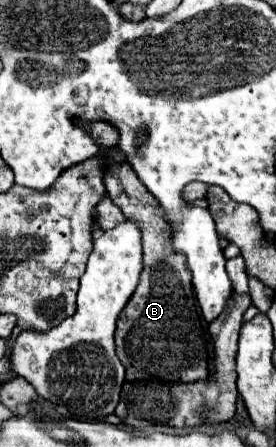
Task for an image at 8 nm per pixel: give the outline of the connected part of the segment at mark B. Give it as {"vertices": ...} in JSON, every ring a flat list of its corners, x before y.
{"vertices":[[114,163,108,167,104,175,104,183,108,189,110,199,120,211,132,219,140,233,142,233,142,255,144,255,144,269,140,273,140,283,122,309,116,327,116,355,126,367,126,381,140,381,140,379,162,379,162,381,204,381,208,377,208,347,206,347,206,333,202,325,202,315,198,309,198,301,192,289,192,273,186,267,186,257,172,247,172,225,164,217,162,207,158,201,148,195,146,187,140,183,136,173,128,163]]}

